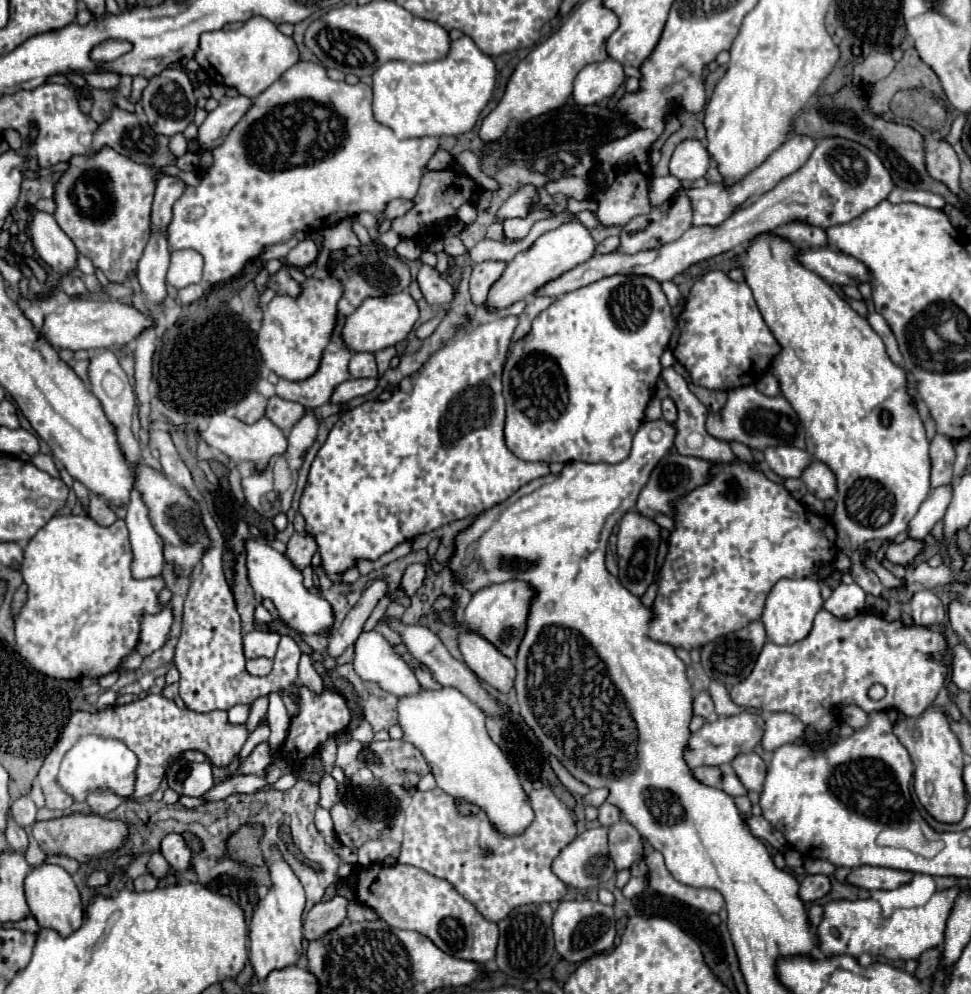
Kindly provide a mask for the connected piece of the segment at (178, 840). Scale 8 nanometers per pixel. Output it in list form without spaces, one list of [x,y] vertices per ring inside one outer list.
[[[168,834],[162,840],[160,852],[176,870],[186,870],[190,864],[190,848],[184,844],[184,838],[180,834]]]

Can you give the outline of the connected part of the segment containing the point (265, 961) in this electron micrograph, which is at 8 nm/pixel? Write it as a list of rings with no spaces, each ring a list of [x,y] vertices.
[[[276,846],[270,848],[270,854],[264,856],[264,862],[270,872],[272,886],[268,894],[256,904],[256,910],[248,926],[250,962],[258,978],[266,978],[272,970],[296,964],[298,958],[302,956],[302,912],[306,902],[300,880],[296,878],[296,874],[280,854],[280,850],[276,850]]]

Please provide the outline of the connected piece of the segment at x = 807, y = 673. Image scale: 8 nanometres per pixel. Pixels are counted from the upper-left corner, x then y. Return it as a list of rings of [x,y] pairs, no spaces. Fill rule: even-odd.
[[[822,608],[816,614],[812,632],[804,640],[790,646],[778,646],[774,642],[766,642],[750,676],[744,682],[736,684],[730,690],[730,696],[736,704],[744,708],[754,708],[760,712],[790,712],[798,716],[808,726],[806,740],[814,742],[826,738],[826,732],[836,724],[834,708],[844,708],[850,704],[862,708],[864,712],[896,708],[906,716],[920,716],[936,700],[940,688],[944,686],[946,678],[946,666],[942,664],[944,650],[946,650],[946,638],[938,630],[916,624],[904,626],[900,620],[886,622],[884,618],[874,614],[860,614],[850,620],[840,620]],[[872,684],[884,684],[886,698],[878,702],[870,700],[868,688]]]

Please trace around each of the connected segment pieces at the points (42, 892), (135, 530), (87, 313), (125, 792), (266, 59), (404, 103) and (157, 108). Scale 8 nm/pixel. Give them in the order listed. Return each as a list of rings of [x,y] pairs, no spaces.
[[[56,864],[34,866],[24,880],[24,892],[26,892],[26,902],[30,908],[30,914],[36,918],[38,926],[52,928],[52,930],[60,932],[62,936],[68,936],[80,928],[80,924],[82,924],[82,898],[76,890],[72,876],[62,866],[56,866]]]
[[[134,490],[128,514],[126,514],[126,526],[130,534],[130,546],[132,546],[132,576],[134,578],[156,578],[162,572],[164,558],[162,558],[162,544],[160,536],[156,534],[150,518],[148,508],[144,506],[140,494]]]
[[[74,298],[60,304],[52,314],[44,316],[44,326],[40,336],[54,348],[68,348],[68,350],[98,350],[98,348],[116,348],[130,344],[138,338],[138,334],[154,324],[148,316],[140,314],[134,306],[112,302],[112,300],[82,300]]]
[[[88,734],[80,738],[62,758],[56,782],[60,788],[72,796],[74,802],[84,802],[86,796],[94,790],[110,790],[116,796],[130,798],[136,784],[136,766],[138,758],[124,746],[124,742],[116,738],[100,738],[96,734]]]
[[[262,16],[232,24],[240,24],[240,28],[226,30],[225,26],[221,30],[202,34],[200,46],[196,50],[196,62],[210,76],[212,82],[236,88],[240,94],[248,94],[250,98],[254,98],[298,62],[298,50],[290,36],[282,34],[276,24]]]
[[[464,36],[456,42],[452,42],[450,52],[428,64],[410,64],[410,62],[400,62],[400,60],[390,60],[382,64],[374,74],[372,74],[372,106],[374,106],[374,116],[378,122],[390,126],[398,138],[422,138],[422,136],[460,136],[478,122],[480,112],[488,104],[492,92],[496,86],[496,66],[490,56],[480,52],[476,44]]]
[[[164,70],[156,78],[150,78],[148,86],[142,92],[142,108],[148,116],[148,124],[156,134],[164,136],[174,136],[184,132],[188,124],[194,120],[194,110],[196,110],[196,96],[190,84],[190,78],[186,76],[184,70]]]

